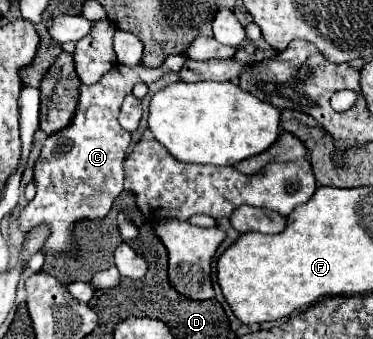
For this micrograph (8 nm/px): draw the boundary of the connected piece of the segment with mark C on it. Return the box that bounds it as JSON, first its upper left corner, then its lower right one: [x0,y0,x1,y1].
[20,55,186,253]

